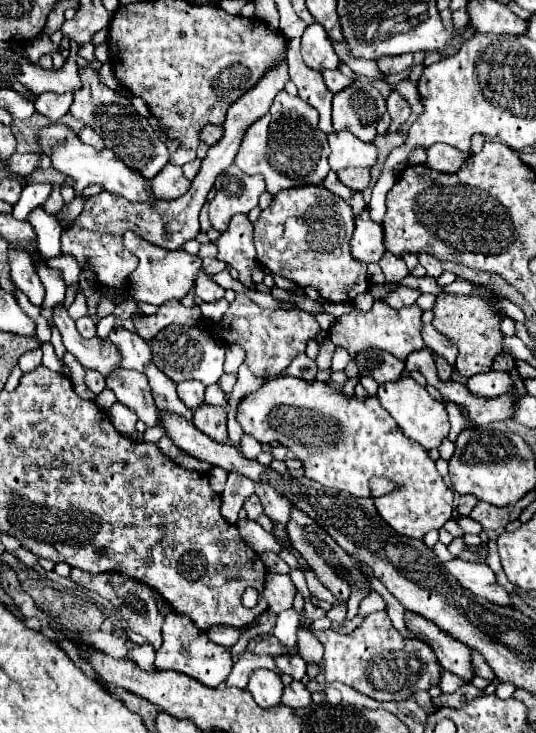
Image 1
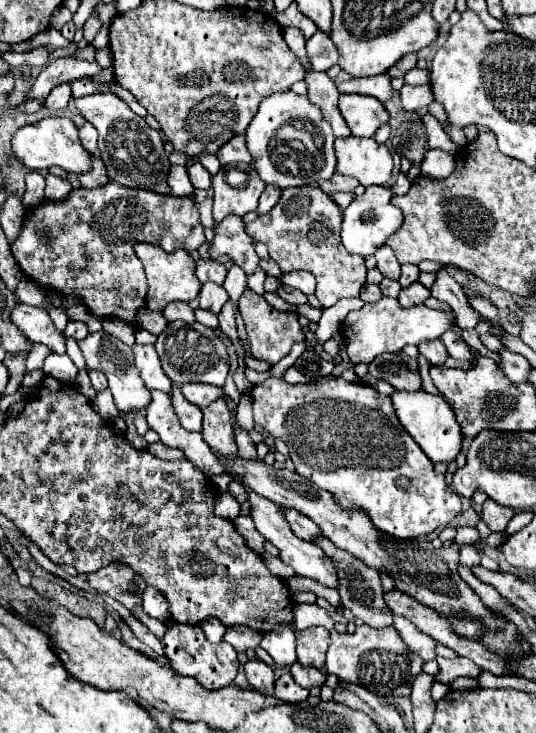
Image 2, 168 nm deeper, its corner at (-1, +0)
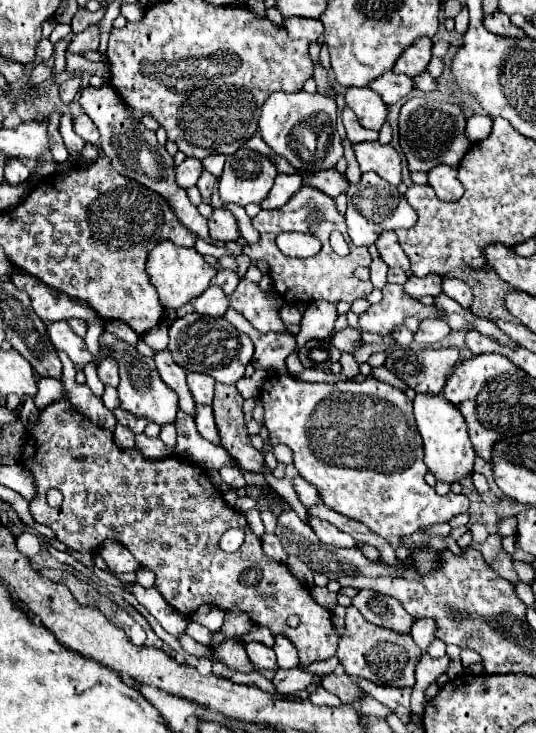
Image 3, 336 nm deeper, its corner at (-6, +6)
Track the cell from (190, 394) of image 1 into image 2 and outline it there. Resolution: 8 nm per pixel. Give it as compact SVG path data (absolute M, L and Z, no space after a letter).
M183 384L183 386L181 386L181 392L183 392L183 396L185 396L191 404L195 404L195 406L199 406L199 408L209 406L211 402L215 402L217 398L221 398L221 396L225 394L223 388L207 386L207 384Z

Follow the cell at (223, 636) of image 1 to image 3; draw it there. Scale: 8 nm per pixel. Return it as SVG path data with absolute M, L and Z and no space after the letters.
M200 606L194 614L192 614L192 620L200 622L202 626L206 626L210 632L216 632L222 628L222 622L224 622L224 612L216 606Z

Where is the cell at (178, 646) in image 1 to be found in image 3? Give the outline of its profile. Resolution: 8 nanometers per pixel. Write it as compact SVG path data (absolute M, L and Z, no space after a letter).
M236 640L222 642L218 648L214 648L214 654L220 662L228 664L232 670L240 670L240 672L252 672L254 670L254 664L248 660L248 656L244 652L244 644L240 644Z

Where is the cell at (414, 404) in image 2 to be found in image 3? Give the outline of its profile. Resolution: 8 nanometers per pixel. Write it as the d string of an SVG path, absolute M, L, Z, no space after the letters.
M418 394L414 398L414 416L424 442L424 464L436 476L436 480L454 484L472 474L476 454L468 438L462 414L456 412L456 408L452 408L452 404L448 404L448 400L444 400L442 394Z

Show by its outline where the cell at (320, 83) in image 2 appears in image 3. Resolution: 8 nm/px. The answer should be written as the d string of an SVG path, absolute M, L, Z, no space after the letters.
M344 108L342 122L344 122L344 128L346 128L346 136L348 136L348 140L352 144L360 144L360 142L368 142L368 140L378 140L378 132L362 128L360 122L356 120L356 114L350 108Z

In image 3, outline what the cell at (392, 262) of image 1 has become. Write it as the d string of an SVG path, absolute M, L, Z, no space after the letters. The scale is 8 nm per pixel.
M384 232L382 236L378 236L376 248L378 248L380 258L382 258L388 266L400 266L400 268L404 268L404 270L410 268L408 256L404 254L402 246L398 244L396 232Z

